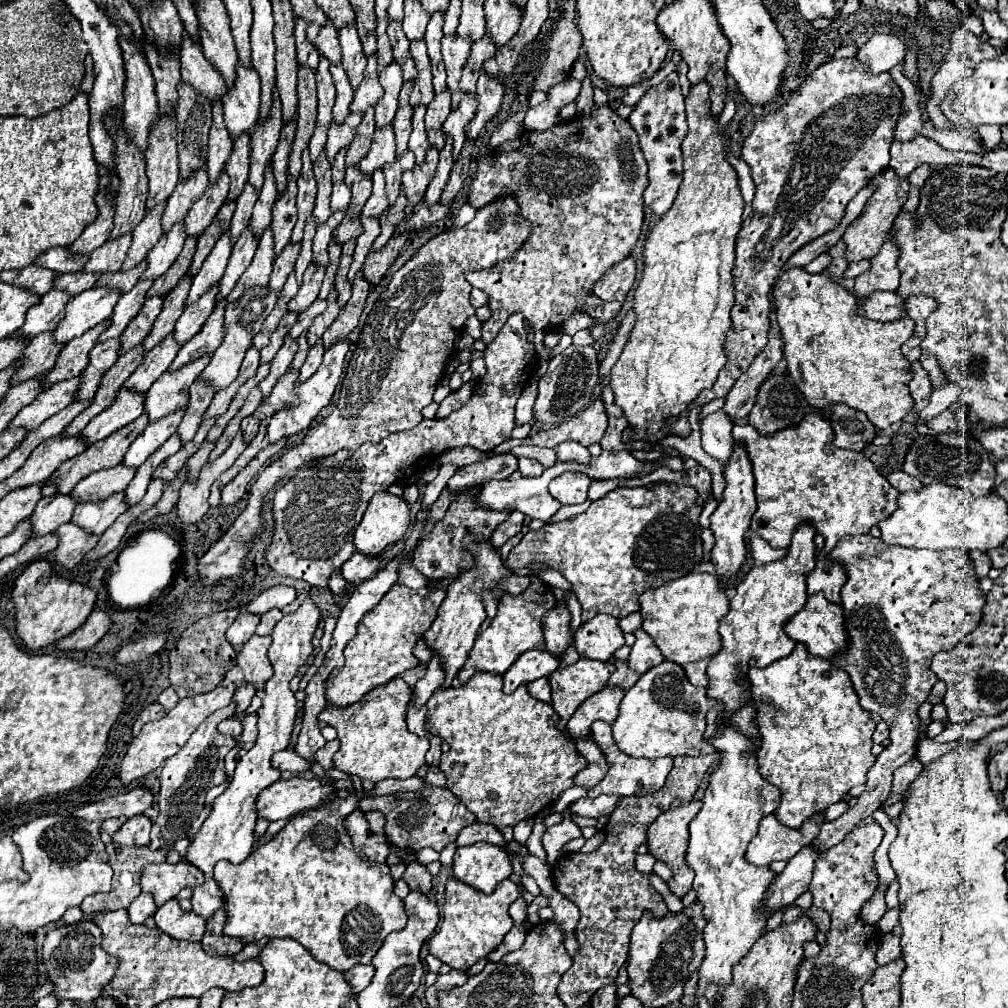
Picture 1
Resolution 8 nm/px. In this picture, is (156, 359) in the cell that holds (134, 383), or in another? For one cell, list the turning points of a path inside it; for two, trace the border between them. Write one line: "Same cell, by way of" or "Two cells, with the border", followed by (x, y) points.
Same cell, by way of (146, 377)

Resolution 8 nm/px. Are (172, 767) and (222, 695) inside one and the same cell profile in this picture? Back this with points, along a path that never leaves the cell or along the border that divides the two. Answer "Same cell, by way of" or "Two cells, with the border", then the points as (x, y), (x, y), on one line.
Two cells, with the border (162, 767), (163, 762), (167, 758), (171, 758), (171, 756), (175, 756), (179, 752), (206, 718), (213, 712), (229, 706), (234, 700)

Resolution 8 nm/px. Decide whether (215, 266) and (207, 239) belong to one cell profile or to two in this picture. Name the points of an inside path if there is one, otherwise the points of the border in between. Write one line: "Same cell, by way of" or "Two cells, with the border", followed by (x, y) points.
Two cells, with the border (193, 277), (201, 269), (205, 258), (214, 248), (215, 242), (219, 240), (223, 232), (230, 229)

